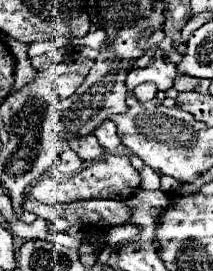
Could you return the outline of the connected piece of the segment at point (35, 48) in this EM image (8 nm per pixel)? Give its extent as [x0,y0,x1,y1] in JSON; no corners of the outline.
[28,39,70,57]

